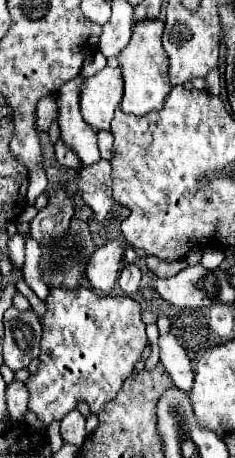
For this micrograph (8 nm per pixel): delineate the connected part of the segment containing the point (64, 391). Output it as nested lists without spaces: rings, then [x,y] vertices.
[[[80,286],[76,292],[50,288],[50,296],[48,296],[48,300],[46,300],[46,306],[48,306],[48,310],[46,310],[46,314],[44,314],[44,324],[42,324],[42,326],[44,326],[44,336],[42,336],[42,342],[40,342],[40,348],[42,348],[42,350],[40,350],[40,354],[42,354],[42,356],[40,356],[40,368],[38,368],[36,374],[30,376],[30,380],[28,380],[28,384],[26,384],[26,388],[28,388],[28,392],[30,392],[30,410],[44,422],[42,432],[46,430],[46,426],[48,426],[50,422],[62,420],[64,414],[68,414],[72,408],[76,408],[76,402],[78,402],[78,400],[86,400],[88,406],[90,406],[90,410],[92,410],[94,414],[98,414],[98,412],[102,410],[102,406],[118,394],[118,390],[122,388],[124,380],[132,374],[136,362],[140,360],[140,356],[142,356],[142,352],[144,352],[146,344],[148,344],[148,338],[146,338],[146,324],[144,324],[142,318],[140,318],[140,304],[138,304],[136,300],[128,298],[128,296],[102,296],[102,294],[98,294],[98,292],[90,290],[90,288],[84,288],[84,286]]]

